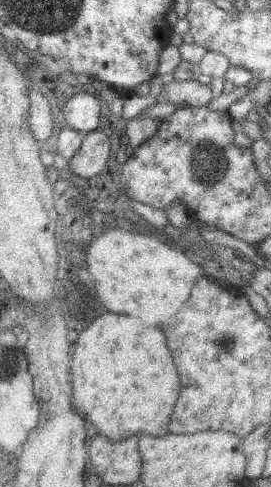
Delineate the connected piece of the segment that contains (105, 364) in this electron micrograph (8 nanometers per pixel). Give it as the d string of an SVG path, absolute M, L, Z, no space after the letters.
M105 313L97 317L83 333L79 333L71 359L73 405L77 411L87 415L99 435L111 441L123 441L135 433L155 437L167 435L169 417L179 397L179 375L173 365L171 351L167 349L165 335L157 327L141 327L137 319L131 319L131 323L127 323L127 315Z

